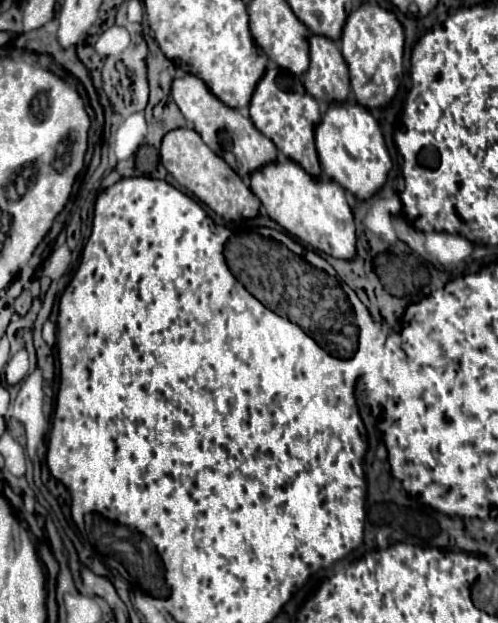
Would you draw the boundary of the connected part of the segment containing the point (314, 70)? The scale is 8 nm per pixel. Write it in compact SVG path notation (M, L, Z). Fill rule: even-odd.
M313 34L309 38L309 70L305 72L307 92L323 100L343 102L349 96L349 70L335 40Z

